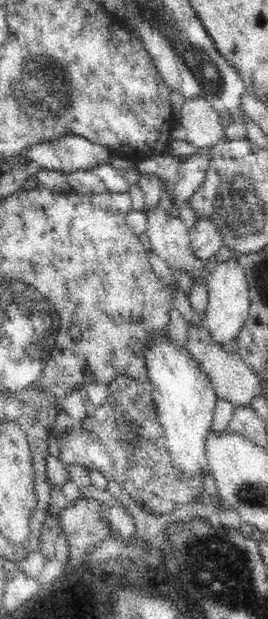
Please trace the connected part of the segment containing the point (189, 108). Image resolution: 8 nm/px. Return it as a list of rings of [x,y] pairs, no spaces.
[[[195,98],[185,100],[181,108],[181,117],[177,120],[185,129],[187,142],[199,147],[201,151],[206,151],[215,146],[224,136],[226,127],[222,125],[220,114],[205,100],[205,98]]]

